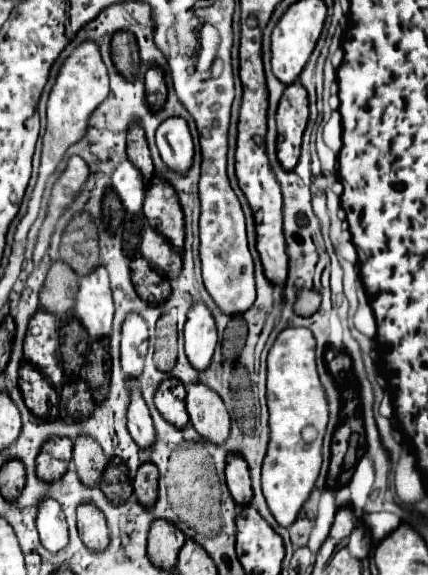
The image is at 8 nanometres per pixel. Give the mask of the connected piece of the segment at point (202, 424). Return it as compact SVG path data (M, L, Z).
M205 385L187 387L187 411L195 431L213 445L223 445L229 437L229 413L221 397Z

